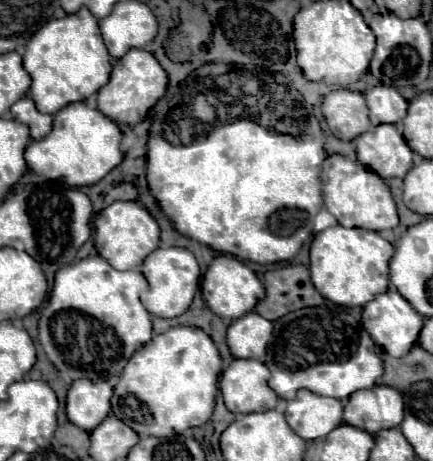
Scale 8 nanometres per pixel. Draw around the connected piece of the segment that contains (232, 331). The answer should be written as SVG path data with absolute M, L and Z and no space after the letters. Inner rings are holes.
M249 312L227 328L227 346L235 358L263 360L271 332L273 324L269 320L257 312Z

